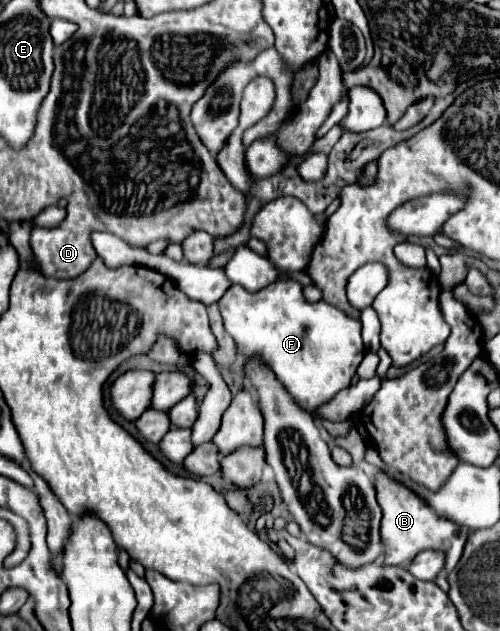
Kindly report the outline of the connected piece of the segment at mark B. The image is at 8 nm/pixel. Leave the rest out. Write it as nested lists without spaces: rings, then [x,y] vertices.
[[[381,473],[375,481],[377,501],[383,509],[381,521],[381,539],[385,545],[385,563],[389,566],[407,567],[407,561],[413,559],[423,549],[435,549],[445,553],[445,571],[453,571],[461,559],[469,529],[459,527],[447,519],[437,517],[413,491],[403,487],[399,481],[393,481],[389,475]]]

